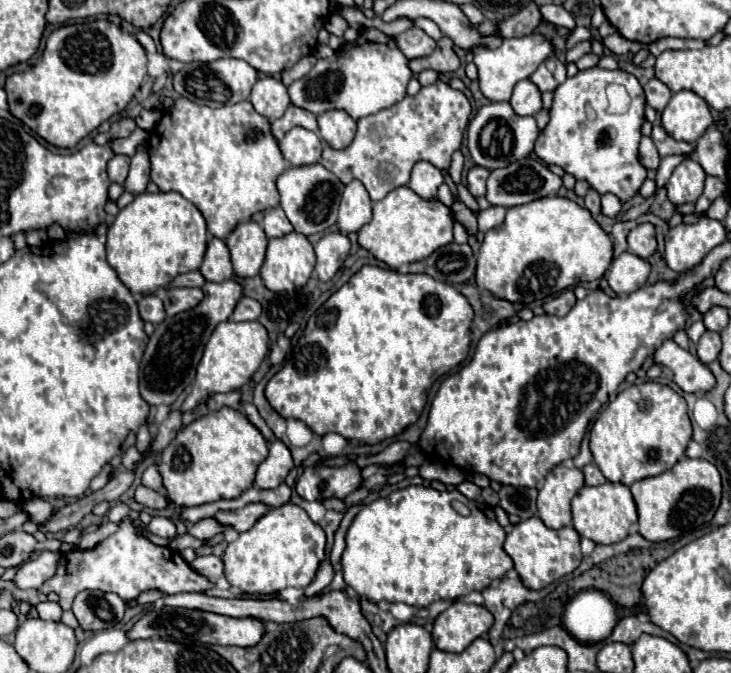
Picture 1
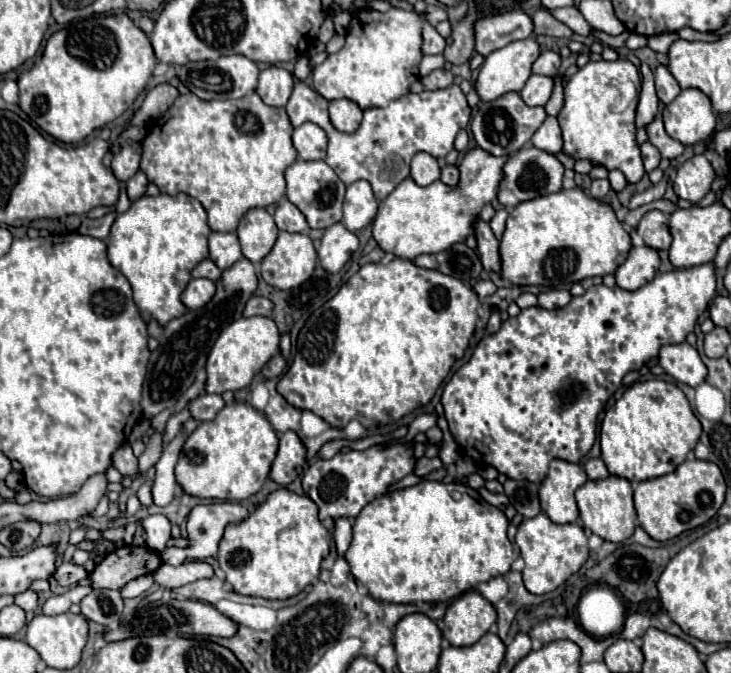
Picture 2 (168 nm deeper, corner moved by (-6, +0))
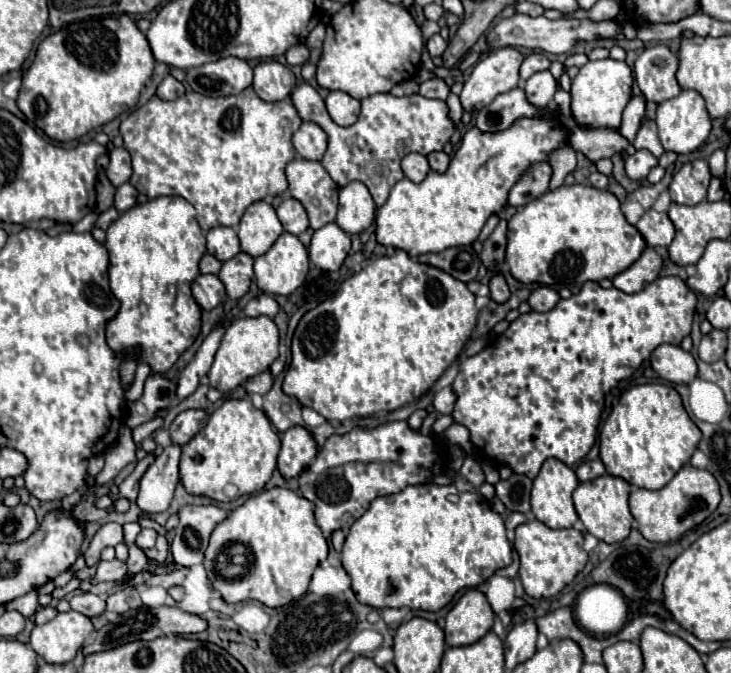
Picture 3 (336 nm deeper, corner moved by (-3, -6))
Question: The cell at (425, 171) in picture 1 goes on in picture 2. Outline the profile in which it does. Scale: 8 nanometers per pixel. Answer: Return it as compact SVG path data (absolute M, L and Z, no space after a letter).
M420 151L412 157L412 175L410 177L422 187L430 185L432 181L440 179L440 165L432 155Z

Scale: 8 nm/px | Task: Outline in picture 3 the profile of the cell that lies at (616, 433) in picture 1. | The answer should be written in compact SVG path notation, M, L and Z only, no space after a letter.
M663 383L637 385L623 393L619 405L607 417L601 435L601 461L609 475L645 489L665 487L675 473L689 463L701 439L699 427L689 419L679 393Z

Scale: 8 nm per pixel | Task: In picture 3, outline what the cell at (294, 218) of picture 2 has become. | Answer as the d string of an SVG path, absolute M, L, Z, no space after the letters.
M285 199L279 207L277 207L277 217L283 225L283 231L291 233L291 235L301 235L307 227L307 213L303 209L303 205L297 199Z

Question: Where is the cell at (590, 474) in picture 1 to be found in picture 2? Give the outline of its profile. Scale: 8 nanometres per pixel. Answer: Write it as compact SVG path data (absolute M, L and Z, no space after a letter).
M598 457L598 459L588 459L586 463L584 463L584 471L586 471L586 475L588 475L588 479L592 479L592 481L596 481L596 479L606 479L610 473L608 473L608 469L606 469L606 465L604 465L604 461Z

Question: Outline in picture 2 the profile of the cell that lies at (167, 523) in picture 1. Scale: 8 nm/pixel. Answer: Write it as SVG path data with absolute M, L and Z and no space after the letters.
M150 515L142 521L146 531L146 541L152 551L164 551L170 539L170 521L164 515Z

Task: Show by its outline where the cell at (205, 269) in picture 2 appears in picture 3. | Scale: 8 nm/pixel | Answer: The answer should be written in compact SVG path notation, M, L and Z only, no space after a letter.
M203 255L203 259L201 259L201 263L199 263L199 273L201 275L207 275L207 273L211 273L211 275L217 275L219 273L219 267L221 267L221 263L213 257L213 255Z

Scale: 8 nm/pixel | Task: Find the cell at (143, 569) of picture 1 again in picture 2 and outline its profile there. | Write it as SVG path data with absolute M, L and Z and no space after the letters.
M128 545L128 547L120 547L116 551L108 553L104 557L104 561L100 565L96 565L94 571L90 573L92 587L120 589L130 579L136 579L136 577L148 573L146 559L150 559L150 573L154 573L162 563L160 555L148 547Z

